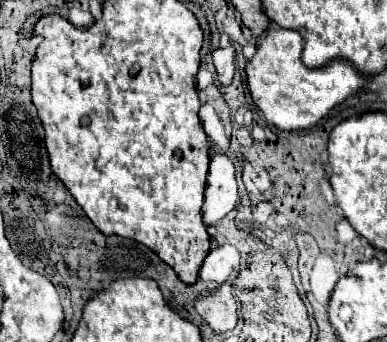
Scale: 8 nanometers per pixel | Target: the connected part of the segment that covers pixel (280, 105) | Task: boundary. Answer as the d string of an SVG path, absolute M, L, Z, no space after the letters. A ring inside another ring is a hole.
M270 26L256 40L256 54L246 64L248 90L254 104L262 110L266 120L280 130L302 130L314 126L336 104L348 96L358 94L362 84L370 82L368 76L358 74L350 62L330 62L326 68L308 70L302 64L304 40L296 30Z

